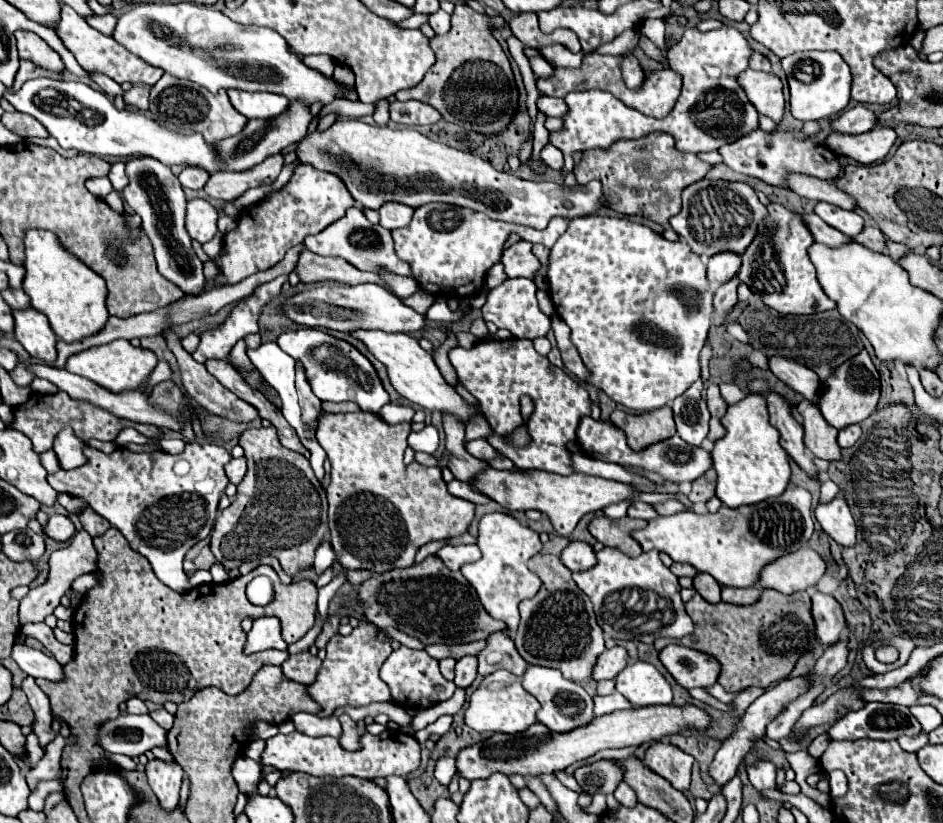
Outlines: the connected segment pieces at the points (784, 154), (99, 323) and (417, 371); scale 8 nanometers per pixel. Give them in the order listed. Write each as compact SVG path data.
M756 128L754 132L742 136L740 140L724 144L718 152L734 172L760 178L766 184L778 188L788 188L788 174L806 174L820 180L836 180L840 174L840 160L834 152L812 140L794 138L790 132L774 130L766 134L760 128Z
M28 230L24 236L24 248L26 248L26 258L24 258L24 292L30 296L30 304L40 310L42 314L48 316L50 326L54 334L66 342L76 342L86 336L92 336L100 332L108 320L106 312L106 284L102 276L98 276L94 270L90 270L82 260L78 260L74 254L70 254L58 236L52 236L48 230Z
M354 330L350 332L354 338L358 338L360 342L364 342L364 346L374 354L376 360L380 360L386 370L388 370L388 378L390 384L394 386L394 390L398 394L402 394L404 398L408 398L410 402L428 408L428 410L438 410L438 412L450 412L454 414L458 420L462 420L464 424L468 424L472 412L476 410L474 406L466 404L460 394L446 384L446 380L440 376L440 370L436 368L432 354L426 352L416 338L408 336L408 334L388 334L382 330Z

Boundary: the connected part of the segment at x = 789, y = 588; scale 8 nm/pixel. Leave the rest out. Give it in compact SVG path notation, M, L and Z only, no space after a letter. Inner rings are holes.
M800 548L766 564L760 572L758 584L782 594L794 594L816 586L826 572L826 564L812 548Z

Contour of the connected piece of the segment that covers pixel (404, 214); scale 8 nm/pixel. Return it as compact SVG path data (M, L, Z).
M386 204L378 212L380 212L380 226L388 230L396 230L410 224L414 210L406 208L404 204Z

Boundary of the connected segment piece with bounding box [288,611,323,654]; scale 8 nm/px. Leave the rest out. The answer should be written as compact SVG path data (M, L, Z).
M317 611L314 626L299 641L288 645L288 652L290 654L299 654L300 652L309 651L309 647L315 642L317 636L320 634L322 625L321 616Z

